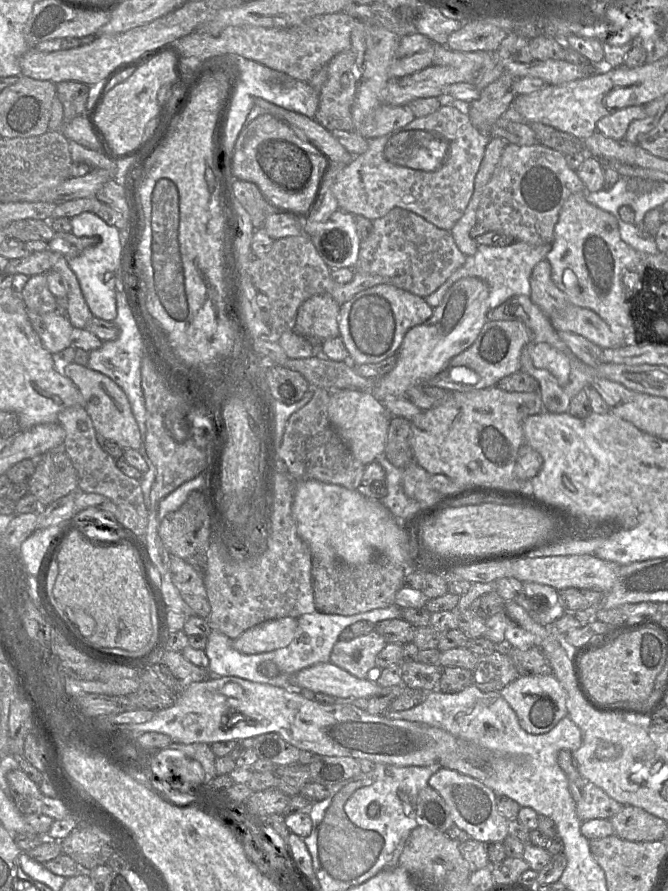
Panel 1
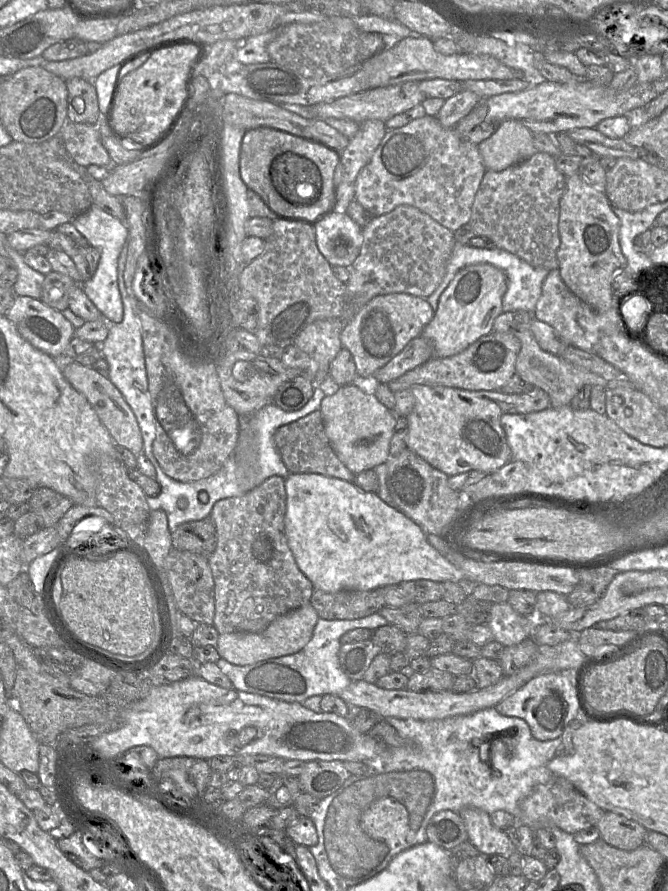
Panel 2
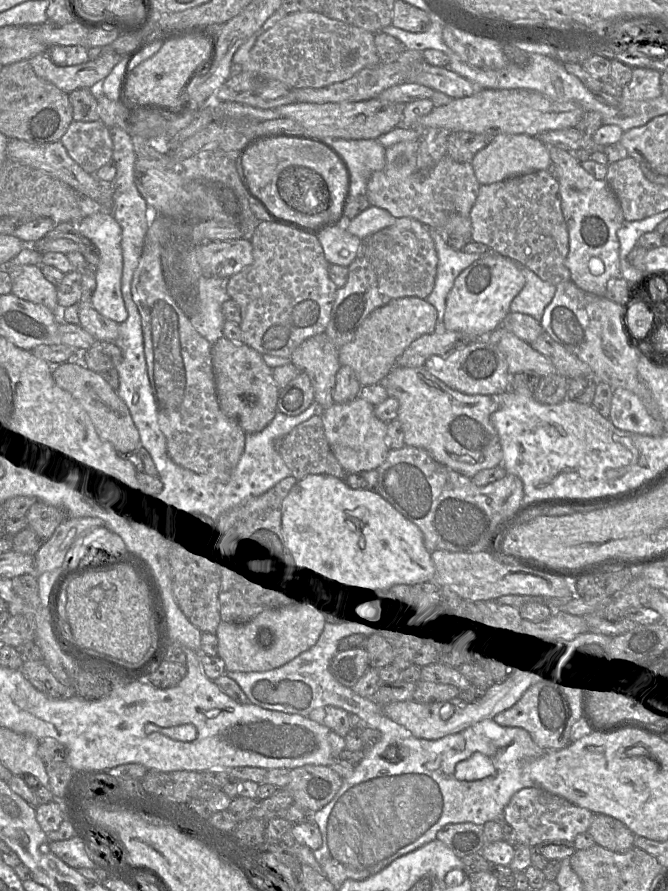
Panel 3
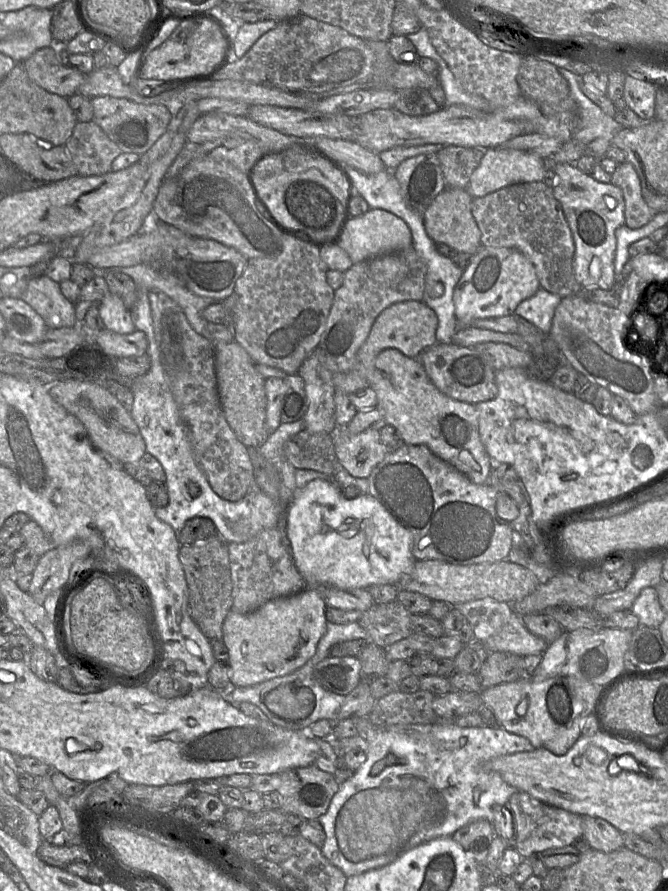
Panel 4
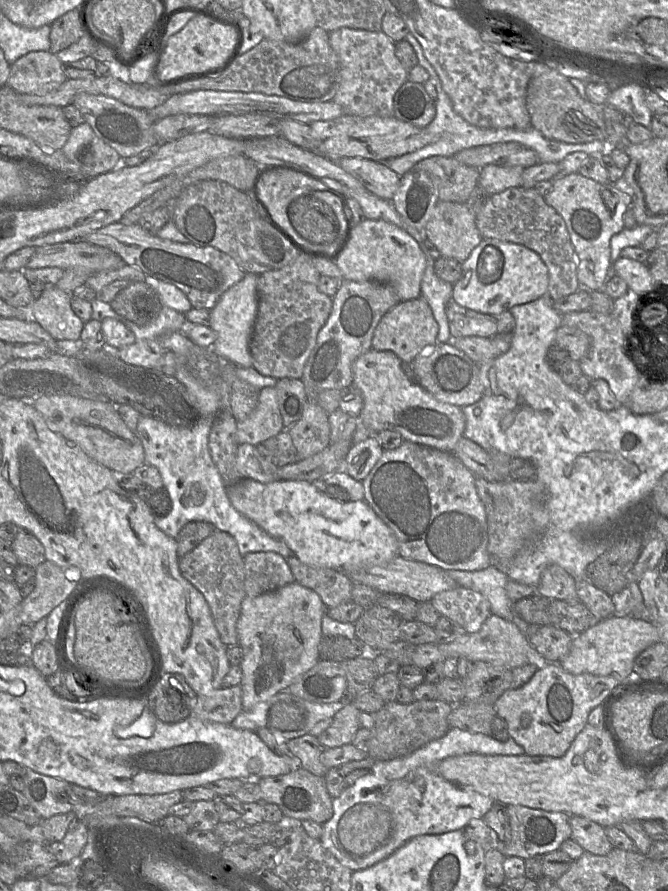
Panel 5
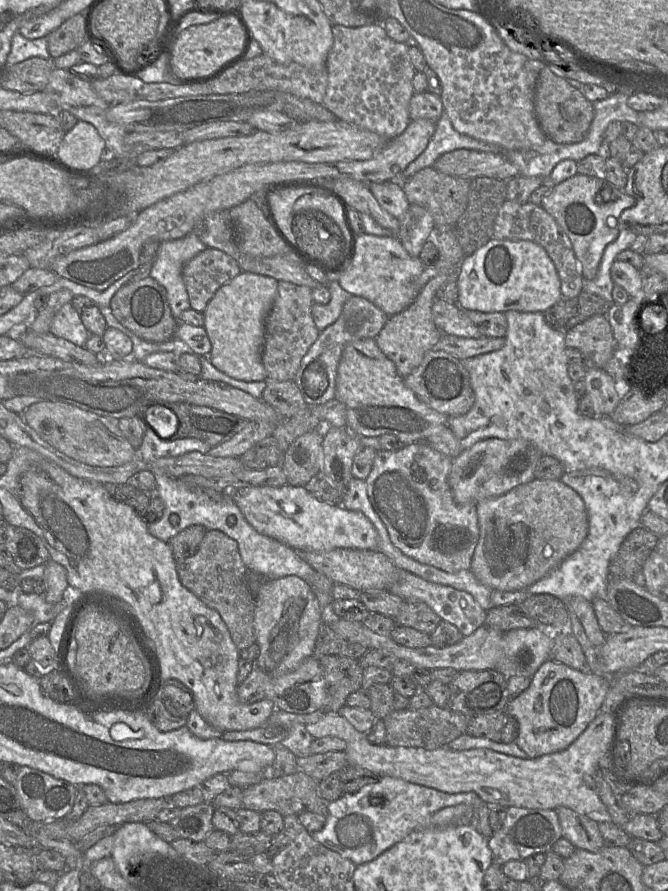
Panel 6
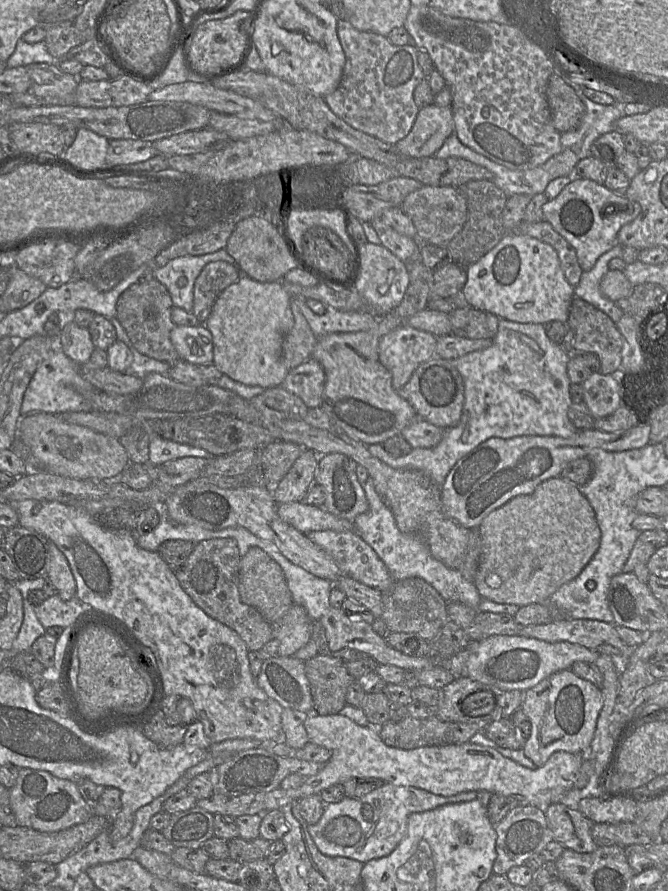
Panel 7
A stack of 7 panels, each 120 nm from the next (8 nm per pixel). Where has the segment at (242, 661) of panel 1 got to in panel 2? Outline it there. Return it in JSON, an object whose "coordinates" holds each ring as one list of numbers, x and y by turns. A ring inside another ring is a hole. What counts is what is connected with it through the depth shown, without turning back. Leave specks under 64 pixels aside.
{"coordinates":[[378,612,355,620,326,620,319,618,308,644,299,652,263,660,247,666,237,666,220,658,216,665,231,681,233,688,285,702,303,703,311,696,339,695,352,682,341,669,340,637,349,630,367,628,376,630,387,625]]}

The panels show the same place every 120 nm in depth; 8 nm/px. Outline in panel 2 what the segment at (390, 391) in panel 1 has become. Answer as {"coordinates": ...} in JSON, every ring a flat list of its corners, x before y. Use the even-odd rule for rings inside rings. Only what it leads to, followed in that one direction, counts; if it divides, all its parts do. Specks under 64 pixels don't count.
{"coordinates":[[474,264,459,271,439,299,434,317,421,335,433,346,434,358,460,353,480,337,493,331,493,323,503,312,502,300,507,290,507,276,490,264]]}

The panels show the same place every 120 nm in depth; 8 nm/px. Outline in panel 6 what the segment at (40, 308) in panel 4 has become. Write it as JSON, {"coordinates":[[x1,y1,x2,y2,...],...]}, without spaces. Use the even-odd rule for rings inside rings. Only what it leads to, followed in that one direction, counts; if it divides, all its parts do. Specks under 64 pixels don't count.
{"coordinates":[[72,303,64,304,57,311,49,331,58,338,80,347,85,347,90,335,80,318,80,313,76,311]]}

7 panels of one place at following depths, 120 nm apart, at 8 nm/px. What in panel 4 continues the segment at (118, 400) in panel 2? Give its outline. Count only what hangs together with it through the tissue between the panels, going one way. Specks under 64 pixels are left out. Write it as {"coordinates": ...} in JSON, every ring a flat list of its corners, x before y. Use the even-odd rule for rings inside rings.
{"coordinates":[[65,380,50,383,49,393,54,401,81,421,96,448,120,463,138,462,146,452,145,442,132,416,107,388,90,382]]}

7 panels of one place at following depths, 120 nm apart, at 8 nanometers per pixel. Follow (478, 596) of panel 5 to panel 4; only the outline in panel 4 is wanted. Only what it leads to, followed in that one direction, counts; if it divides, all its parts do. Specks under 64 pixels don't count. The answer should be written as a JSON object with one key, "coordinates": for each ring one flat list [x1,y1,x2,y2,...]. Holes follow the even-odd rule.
{"coordinates":[[487,597,451,605,457,608,470,623,476,640,481,642,499,632,514,612,511,604]]}

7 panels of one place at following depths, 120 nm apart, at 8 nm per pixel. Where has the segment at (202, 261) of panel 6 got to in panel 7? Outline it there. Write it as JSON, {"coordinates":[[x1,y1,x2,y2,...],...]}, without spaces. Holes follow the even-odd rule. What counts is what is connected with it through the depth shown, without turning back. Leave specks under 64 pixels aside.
{"coordinates":[[218,260,208,263,194,284,193,314,205,323,218,295,240,278,237,266]]}

